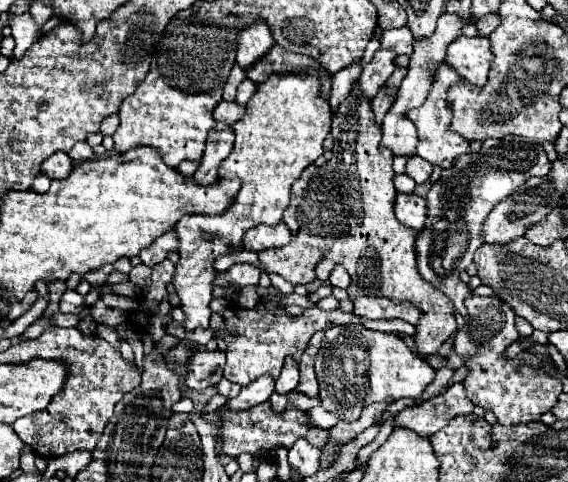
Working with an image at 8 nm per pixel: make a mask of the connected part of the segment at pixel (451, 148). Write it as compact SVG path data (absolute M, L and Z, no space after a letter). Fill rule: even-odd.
M441 64L441 68L437 70L435 74L435 82L431 86L431 92L425 100L425 104L417 110L411 110L409 112L409 120L413 124L417 124L417 136L419 136L419 144L417 144L417 156L421 156L423 160L431 162L431 164L437 164L441 166L443 170L445 168L451 168L453 162L461 156L461 154L469 154L471 148L469 148L469 142L465 142L461 136L455 136L453 132L449 132L449 122L451 122L451 110L445 102L445 96L447 96L447 90L451 84L455 82L461 82L463 78L453 70L449 68L447 64Z

